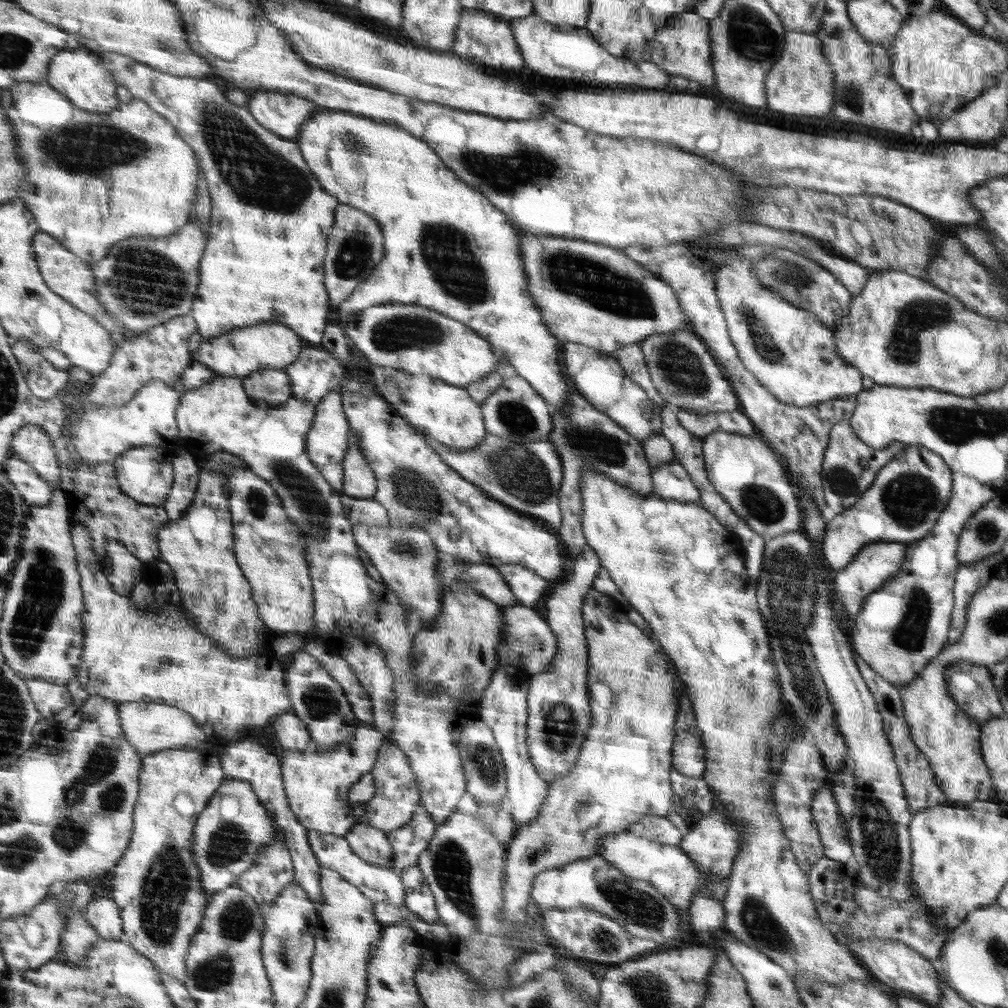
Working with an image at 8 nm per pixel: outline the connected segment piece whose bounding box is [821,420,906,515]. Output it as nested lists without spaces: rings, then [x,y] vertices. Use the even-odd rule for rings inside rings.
[[[850,420],[838,422],[831,429],[821,472],[822,493],[832,514],[842,514],[854,506],[860,500],[860,496],[863,496],[863,493],[867,492],[873,484],[879,469],[901,454],[905,448],[902,442],[888,444],[884,449],[871,448],[855,434]]]

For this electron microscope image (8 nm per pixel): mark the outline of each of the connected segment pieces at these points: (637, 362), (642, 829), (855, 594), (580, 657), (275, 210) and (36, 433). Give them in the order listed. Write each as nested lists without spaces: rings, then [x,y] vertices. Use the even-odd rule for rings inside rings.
[[[630,343],[612,354],[616,358],[616,362],[624,368],[626,378],[630,378],[632,382],[639,384],[657,406],[664,408],[667,404],[666,400],[656,390],[654,377],[647,368],[647,361],[644,358],[643,349],[640,348],[640,343]]]
[[[644,816],[640,822],[632,824],[628,832],[665,845],[680,846],[683,840],[683,833],[666,816]]]
[[[886,542],[868,544],[867,546],[868,548],[862,549],[852,564],[843,570],[837,571],[835,581],[837,598],[851,617],[860,613],[863,604],[867,597],[872,595],[872,592],[883,588],[888,580],[896,578],[896,574],[900,572],[900,568],[906,562],[909,554],[907,543]]]
[[[587,547],[582,555],[575,559],[568,578],[556,582],[548,600],[545,600],[547,612],[544,620],[548,620],[552,631],[556,632],[559,650],[552,660],[550,670],[531,675],[532,724],[527,726],[528,748],[532,748],[532,760],[536,760],[540,776],[544,776],[549,785],[576,766],[578,750],[586,740],[588,727],[591,726],[592,712],[587,685],[588,659],[582,606],[584,596],[593,590],[592,583],[600,567],[599,557]]]
[[[103,50],[100,51],[100,56],[102,56],[104,64],[107,65],[108,70],[112,72],[119,85],[126,86],[134,94],[134,98],[142,98],[156,112],[160,112],[161,116],[166,116],[168,120],[172,121],[172,124],[176,125],[176,128],[179,129],[180,134],[188,141],[188,144],[195,148],[201,168],[206,174],[206,180],[208,180],[211,195],[213,196],[213,224],[212,228],[210,228],[211,231],[208,233],[211,238],[203,258],[202,283],[200,283],[198,296],[196,301],[194,301],[194,311],[191,314],[198,321],[199,331],[204,335],[204,339],[213,339],[232,329],[254,325],[260,321],[282,321],[284,325],[288,325],[288,328],[294,329],[294,331],[299,333],[309,346],[320,345],[322,330],[324,330],[324,324],[326,324],[326,314],[328,314],[328,296],[326,296],[326,276],[314,274],[314,272],[322,266],[322,238],[326,238],[328,232],[331,232],[340,202],[338,202],[336,196],[323,188],[320,180],[316,179],[315,173],[311,172],[311,168],[308,167],[307,161],[304,160],[302,150],[296,140],[288,140],[288,138],[280,137],[275,132],[270,131],[270,129],[264,128],[264,125],[260,125],[259,121],[252,116],[248,106],[238,105],[228,99],[228,95],[224,94],[224,90],[218,86],[218,82],[212,82],[214,79],[206,80],[206,78],[175,76],[124,53]]]
[[[38,424],[24,426],[15,436],[15,450],[28,461],[52,487],[63,486],[59,448],[53,436]]]

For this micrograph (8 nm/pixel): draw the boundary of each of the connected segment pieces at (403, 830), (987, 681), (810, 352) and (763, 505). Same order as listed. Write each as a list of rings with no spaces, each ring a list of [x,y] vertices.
[[[420,804],[410,821],[395,831],[387,832],[386,839],[392,844],[395,868],[406,869],[418,864],[420,854],[428,848],[436,829],[434,819]]]
[[[956,662],[944,672],[945,682],[948,683],[949,694],[953,696],[958,707],[968,715],[974,717],[978,724],[982,726],[992,719],[1004,715],[1004,706],[1000,701],[999,692],[992,679],[992,672],[988,671],[985,665],[973,665],[970,662]]]
[[[748,258],[718,264],[716,293],[744,367],[784,404],[805,407],[832,398],[857,396],[864,390],[863,373],[840,356],[832,330],[812,311],[788,303],[780,293],[764,287],[752,273]]]
[[[716,432],[703,437],[703,460],[712,487],[730,503],[740,520],[766,540],[801,530],[802,514],[792,482],[786,478],[774,452],[762,442],[759,433],[752,437]]]

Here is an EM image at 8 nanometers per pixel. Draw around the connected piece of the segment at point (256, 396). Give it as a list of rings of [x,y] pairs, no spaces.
[[[259,369],[243,378],[249,399],[266,408],[277,407],[292,397],[292,380],[281,369]]]

